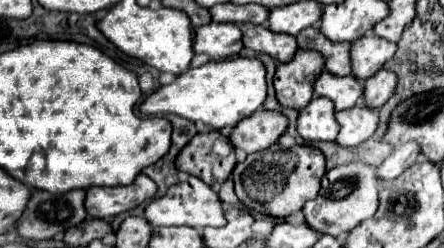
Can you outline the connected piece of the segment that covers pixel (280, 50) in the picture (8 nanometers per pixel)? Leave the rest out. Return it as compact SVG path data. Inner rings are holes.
M242 24L242 40L246 48L266 52L278 62L290 62L298 50L298 42L290 34L276 34L260 24Z

